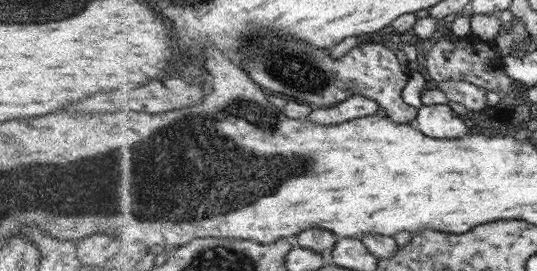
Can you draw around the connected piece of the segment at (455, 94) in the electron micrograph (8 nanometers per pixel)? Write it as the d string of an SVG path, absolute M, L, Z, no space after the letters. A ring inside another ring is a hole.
M439 81L433 86L441 89L451 101L464 105L468 111L479 111L486 107L487 90L465 81Z

